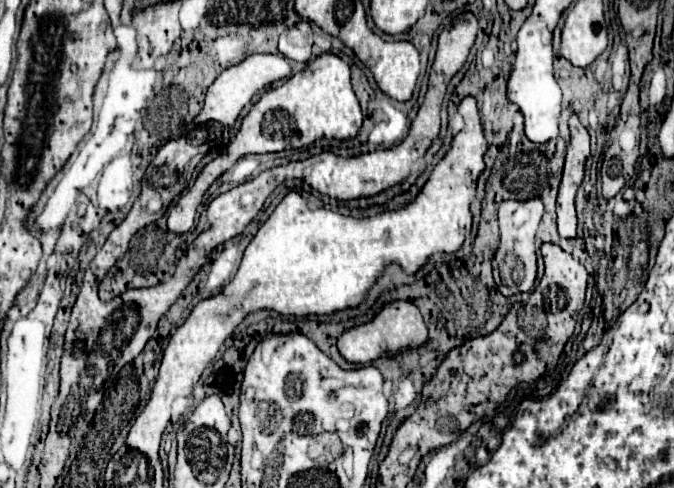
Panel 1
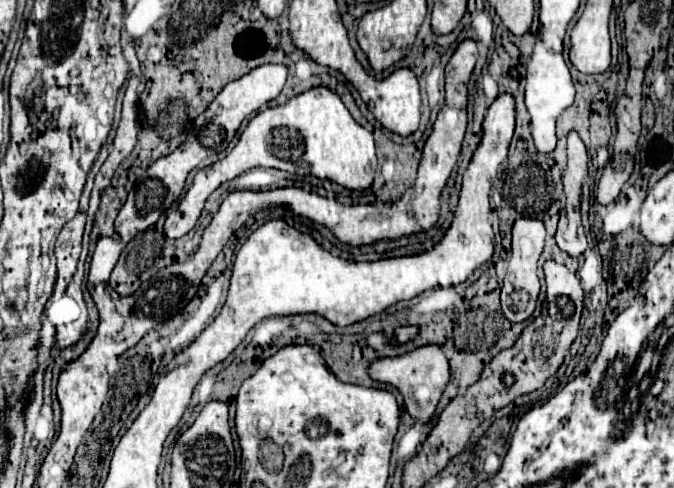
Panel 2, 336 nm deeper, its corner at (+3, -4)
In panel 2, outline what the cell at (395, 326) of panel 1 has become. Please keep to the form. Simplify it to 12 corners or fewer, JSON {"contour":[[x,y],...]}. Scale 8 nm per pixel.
{"contour":[[439,346],[373,362],[413,420],[435,416],[451,368]]}

